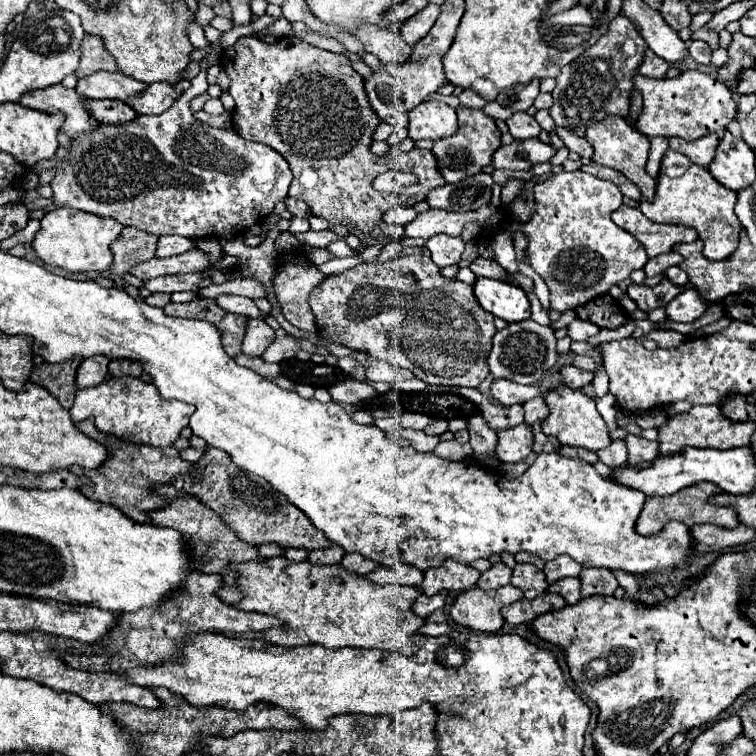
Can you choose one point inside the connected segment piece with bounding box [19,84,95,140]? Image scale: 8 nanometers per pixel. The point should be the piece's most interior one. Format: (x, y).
(57, 98)

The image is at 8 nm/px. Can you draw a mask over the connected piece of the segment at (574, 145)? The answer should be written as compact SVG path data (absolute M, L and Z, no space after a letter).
M557 128L555 132L557 132L557 136L563 140L565 148L569 148L571 152L577 152L581 158L591 158L591 156L593 156L593 148L589 146L589 142L587 142L585 138L579 138L579 136L567 132L565 128Z

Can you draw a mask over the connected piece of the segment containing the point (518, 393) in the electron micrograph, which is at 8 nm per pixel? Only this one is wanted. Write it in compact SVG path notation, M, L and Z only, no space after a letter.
M493 380L489 394L499 400L503 406L513 406L513 404L525 404L527 400L535 396L543 396L543 392L537 386L521 386L521 384L511 384L511 380Z

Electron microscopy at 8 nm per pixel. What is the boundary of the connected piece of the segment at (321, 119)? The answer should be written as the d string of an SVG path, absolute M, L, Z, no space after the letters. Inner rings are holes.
M243 36L231 48L219 54L219 64L231 80L229 94L235 100L232 118L239 134L245 140L263 142L277 150L289 162L289 168L293 172L293 182L287 196L303 200L309 206L311 214L329 220L329 224L349 222L355 224L361 232L371 234L371 230L381 222L383 212L395 206L413 206L415 202L425 200L433 188L445 184L429 150L413 148L411 152L391 160L371 154L369 148L373 142L373 128L377 128L377 114L373 112L363 90L363 78L353 70L351 60L345 54L321 50L293 36L279 38L275 44L267 44L257 36ZM387 170L413 172L419 176L419 182L415 186L401 188L399 192L381 194L373 190L371 184L375 176Z

